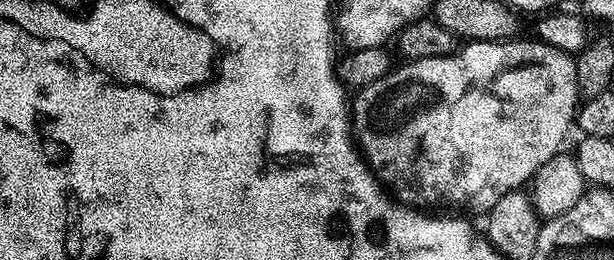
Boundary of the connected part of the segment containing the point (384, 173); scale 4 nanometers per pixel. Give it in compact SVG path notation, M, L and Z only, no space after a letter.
M521 38L519 41L504 41L499 45L483 41L468 41L454 55L446 57L426 57L405 62L378 81L359 88L360 95L351 100L350 118L354 128L354 139L361 155L364 156L373 175L399 202L417 209L436 209L439 203L449 203L452 207L465 207L468 211L487 213L506 193L519 191L533 178L540 166L559 154L564 146L568 130L573 130L580 90L576 84L576 61L571 54L560 51L548 43Z

